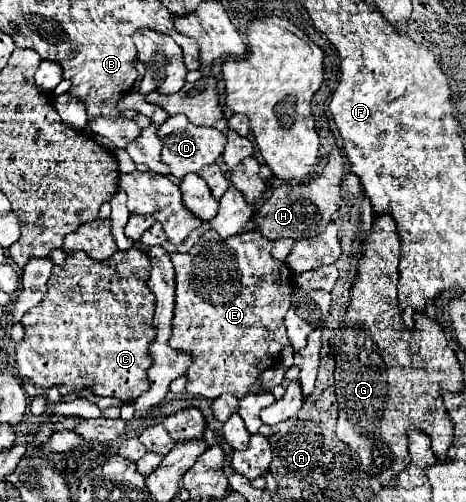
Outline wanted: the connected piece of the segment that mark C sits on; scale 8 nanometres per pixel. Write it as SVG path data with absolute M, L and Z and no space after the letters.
M139 248L115 252L103 262L91 260L85 252L69 254L65 266L53 268L45 298L21 318L21 324L25 326L25 340L17 344L19 374L31 380L35 386L61 386L61 394L69 394L71 390L79 388L91 390L97 396L133 402L147 392L151 386L147 378L147 368L151 368L149 342L155 340L155 294L147 288L149 272L151 262Z

